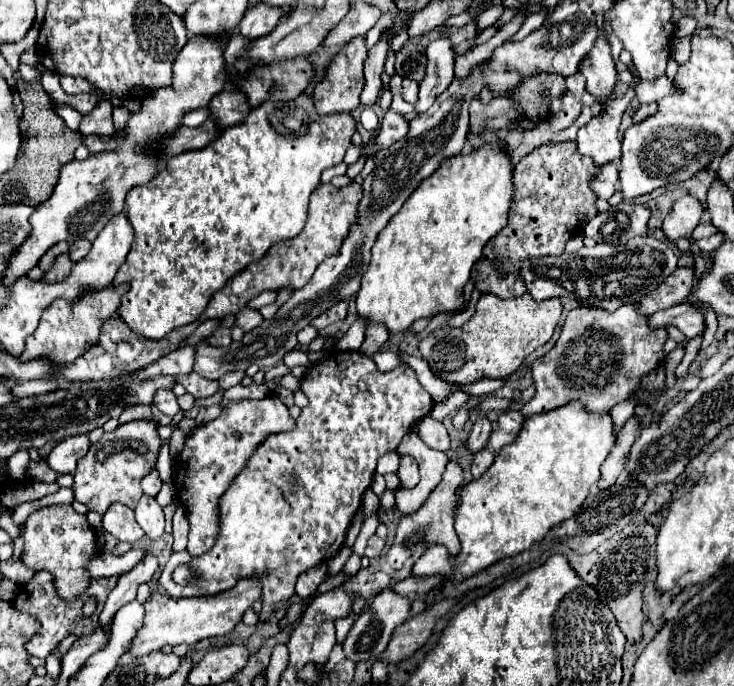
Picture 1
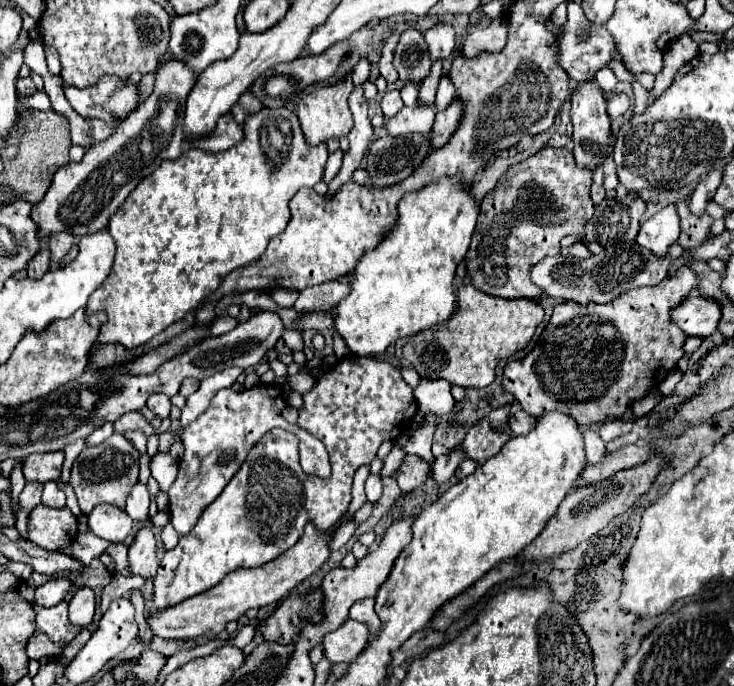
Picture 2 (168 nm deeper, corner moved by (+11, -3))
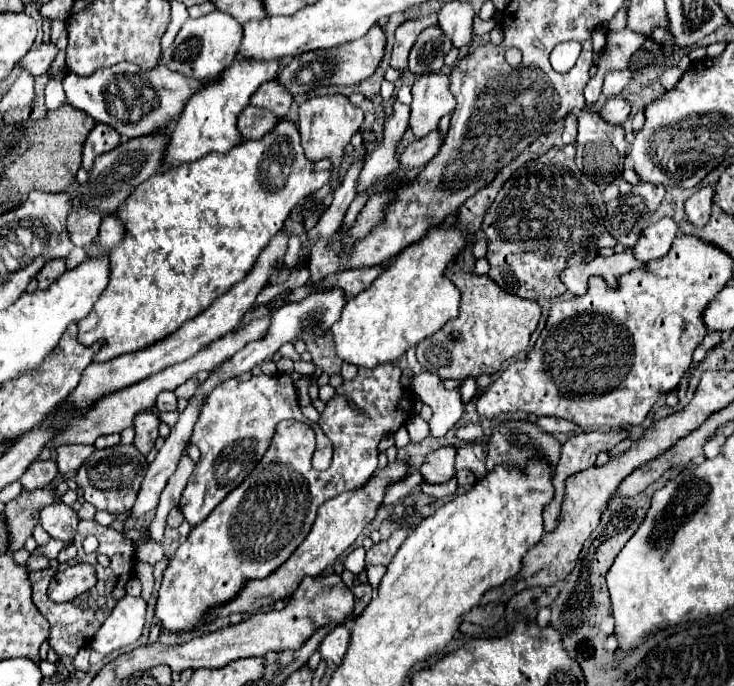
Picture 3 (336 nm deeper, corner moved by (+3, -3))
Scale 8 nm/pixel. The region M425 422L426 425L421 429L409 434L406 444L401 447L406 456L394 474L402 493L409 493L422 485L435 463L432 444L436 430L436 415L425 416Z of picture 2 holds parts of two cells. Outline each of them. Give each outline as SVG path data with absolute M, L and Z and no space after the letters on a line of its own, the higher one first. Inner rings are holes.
M429 414L425 416L425 422L426 425L422 426L421 429L418 429L413 434L409 434L406 444L401 448L406 455L420 457L423 461L428 462L429 466L433 466L436 458L432 454L436 415Z
M406 455L394 474L401 492L409 493L425 482L429 472L432 472L432 466L428 462L420 457Z

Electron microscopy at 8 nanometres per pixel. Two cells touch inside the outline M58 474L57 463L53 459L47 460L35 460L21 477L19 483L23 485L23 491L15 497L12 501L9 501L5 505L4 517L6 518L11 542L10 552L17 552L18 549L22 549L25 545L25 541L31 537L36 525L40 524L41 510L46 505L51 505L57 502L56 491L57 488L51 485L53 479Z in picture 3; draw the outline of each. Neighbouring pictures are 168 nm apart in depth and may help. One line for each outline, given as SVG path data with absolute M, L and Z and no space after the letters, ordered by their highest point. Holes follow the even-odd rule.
M53 459L35 460L18 481L23 485L24 491L34 491L52 482L57 474L57 463Z
M50 482L41 489L23 490L18 497L5 505L4 517L11 538L10 552L17 552L24 547L36 525L40 524L41 510L46 505L57 502L56 491L57 488Z

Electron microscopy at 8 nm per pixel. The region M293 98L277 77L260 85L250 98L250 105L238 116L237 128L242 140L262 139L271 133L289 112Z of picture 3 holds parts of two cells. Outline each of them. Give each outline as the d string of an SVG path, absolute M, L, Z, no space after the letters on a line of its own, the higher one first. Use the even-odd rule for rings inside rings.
M278 78L260 85L250 98L250 105L270 109L281 119L285 118L293 102L293 94L279 83Z
M249 105L239 114L237 128L243 141L262 139L266 133L271 133L280 120L270 109Z

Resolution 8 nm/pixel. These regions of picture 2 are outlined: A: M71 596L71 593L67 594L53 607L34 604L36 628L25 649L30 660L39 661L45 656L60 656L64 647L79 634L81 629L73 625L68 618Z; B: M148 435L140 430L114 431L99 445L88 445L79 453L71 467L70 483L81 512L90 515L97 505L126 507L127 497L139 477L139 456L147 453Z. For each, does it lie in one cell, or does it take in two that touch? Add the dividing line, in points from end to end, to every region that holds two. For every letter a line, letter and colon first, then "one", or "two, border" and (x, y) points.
A: one
B: two, border (123, 431), (124, 436), (139, 454)

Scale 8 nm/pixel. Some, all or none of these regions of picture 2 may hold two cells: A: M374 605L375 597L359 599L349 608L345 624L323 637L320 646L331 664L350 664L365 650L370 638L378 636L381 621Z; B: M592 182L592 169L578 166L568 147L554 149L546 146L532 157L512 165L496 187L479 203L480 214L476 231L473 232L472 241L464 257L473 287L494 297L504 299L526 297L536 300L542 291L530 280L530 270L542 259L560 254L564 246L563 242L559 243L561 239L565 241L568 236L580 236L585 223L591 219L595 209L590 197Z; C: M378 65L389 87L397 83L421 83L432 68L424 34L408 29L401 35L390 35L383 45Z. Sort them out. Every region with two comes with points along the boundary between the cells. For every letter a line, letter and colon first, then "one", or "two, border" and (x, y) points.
A: two, border (349, 618), (363, 622), (369, 630), (368, 635), (370, 637)
B: one
C: two, border (400, 35), (393, 50), (391, 61), (399, 82)

